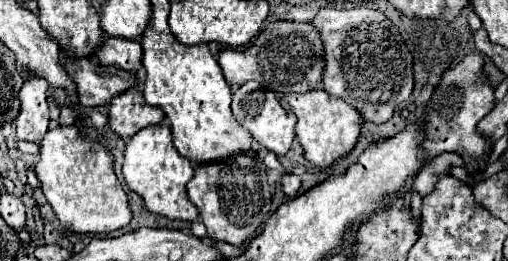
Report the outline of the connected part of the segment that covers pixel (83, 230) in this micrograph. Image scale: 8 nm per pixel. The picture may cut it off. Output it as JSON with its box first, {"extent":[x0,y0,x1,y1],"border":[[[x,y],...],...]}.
{"extent":[35,125,133,235],"border":[[[57,125],[41,141],[41,159],[35,165],[43,195],[59,217],[61,225],[77,235],[101,235],[129,225],[133,211],[115,171],[113,155],[91,135],[91,129]]]}

